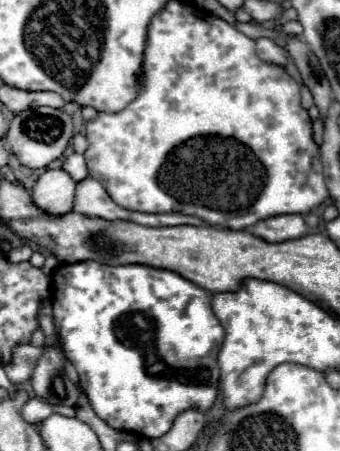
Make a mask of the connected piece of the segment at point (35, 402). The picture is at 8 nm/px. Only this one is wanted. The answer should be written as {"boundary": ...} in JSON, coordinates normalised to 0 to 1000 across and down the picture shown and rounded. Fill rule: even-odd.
{"boundary":[[[88,882],[59,914],[65,927],[91,940],[109,940],[156,916],[174,916],[200,925],[224,925],[221,905],[182,898],[153,898],[112,882]]]}

